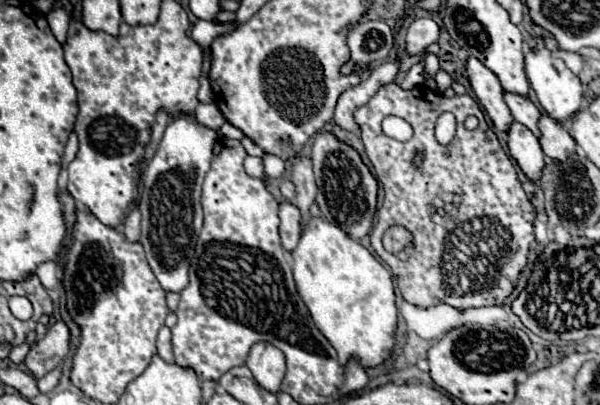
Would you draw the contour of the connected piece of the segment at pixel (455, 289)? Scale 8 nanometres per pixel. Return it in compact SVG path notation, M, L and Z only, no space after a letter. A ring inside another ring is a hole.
M388 83L388 85L382 85L368 103L360 105L354 111L354 121L360 127L362 143L376 169L376 177L382 183L386 193L384 203L378 211L378 223L370 233L372 247L380 255L380 259L392 269L402 297L420 307L428 307L440 301L456 309L500 305L514 289L516 277L526 265L528 247L530 247L530 241L534 239L532 225L534 225L536 211L518 181L518 175L510 157L504 153L498 137L488 127L478 103L468 93L444 97L424 85L406 91L396 83ZM446 111L454 113L458 121L458 129L456 129L456 137L448 145L442 145L434 137L434 125L436 125L436 119ZM388 115L406 119L414 129L414 137L410 141L400 143L384 135L382 121ZM468 115L476 115L480 119L480 125L476 131L464 129L464 119ZM416 153L422 153L420 165L414 165ZM390 225L404 225L414 235L414 251L406 261L398 261L398 257L390 255L382 247L382 241L380 241L382 233Z

